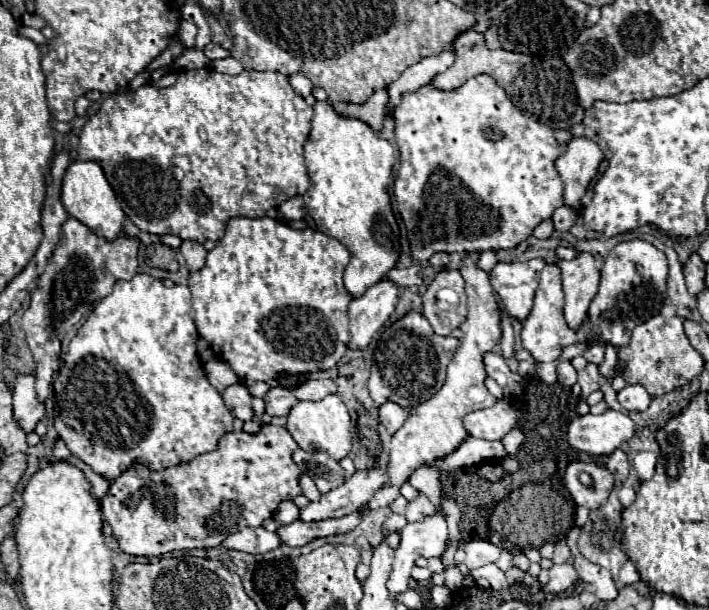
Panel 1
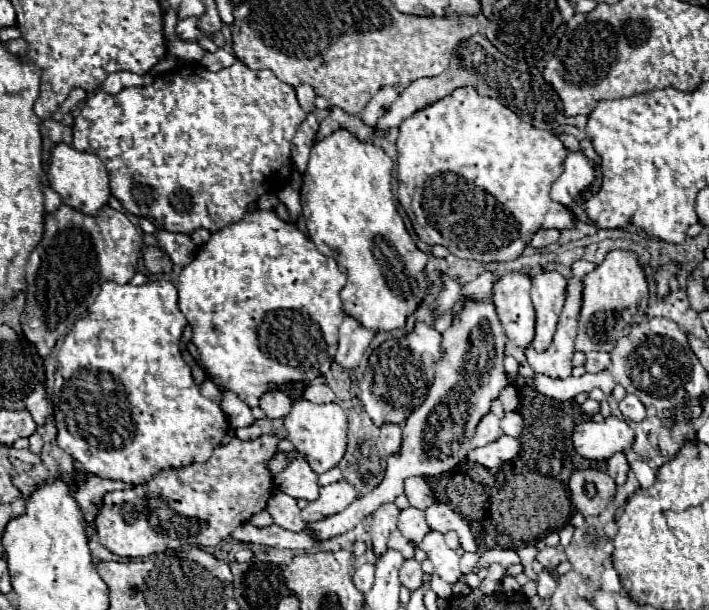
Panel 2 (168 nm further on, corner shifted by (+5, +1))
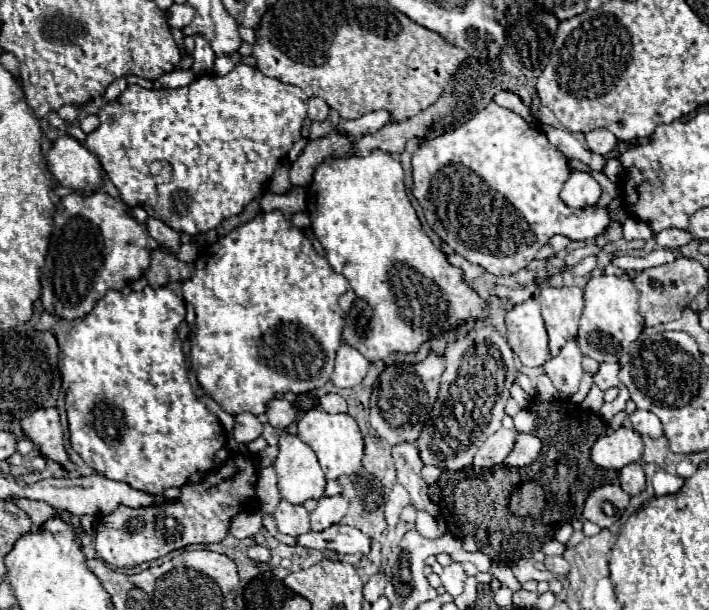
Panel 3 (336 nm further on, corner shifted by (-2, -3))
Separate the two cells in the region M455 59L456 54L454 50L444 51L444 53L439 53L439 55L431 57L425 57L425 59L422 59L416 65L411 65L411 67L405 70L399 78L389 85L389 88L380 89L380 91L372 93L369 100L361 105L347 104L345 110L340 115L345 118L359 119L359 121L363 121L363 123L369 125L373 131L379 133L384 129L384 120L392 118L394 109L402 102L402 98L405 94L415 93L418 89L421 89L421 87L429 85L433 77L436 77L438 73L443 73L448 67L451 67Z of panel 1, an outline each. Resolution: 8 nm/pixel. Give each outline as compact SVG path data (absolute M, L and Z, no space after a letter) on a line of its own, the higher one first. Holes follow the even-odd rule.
M454 50L444 51L444 53L439 53L439 55L425 57L416 65L411 65L405 70L387 88L388 103L386 105L385 119L392 118L394 109L402 102L405 94L415 93L421 87L429 85L433 77L451 67L455 59L456 54Z
M387 88L380 89L372 93L369 100L361 105L347 104L342 117L350 119L359 119L373 129L373 131L380 132L384 129L384 120L386 114L386 105L388 103Z

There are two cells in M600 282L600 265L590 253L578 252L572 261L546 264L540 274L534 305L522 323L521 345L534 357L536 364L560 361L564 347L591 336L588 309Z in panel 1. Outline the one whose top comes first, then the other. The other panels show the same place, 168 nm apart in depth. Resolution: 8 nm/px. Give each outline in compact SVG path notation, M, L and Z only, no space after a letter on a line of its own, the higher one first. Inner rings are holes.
M578 252L572 261L556 263L561 269L566 325L576 330L588 318L588 309L600 282L600 265L590 253Z
M546 264L540 274L540 281L535 292L534 305L527 320L522 323L521 345L534 357L536 364L560 361L564 347L588 339L591 336L590 322L586 319L580 329L570 329L564 316L564 292L561 269L556 264Z

